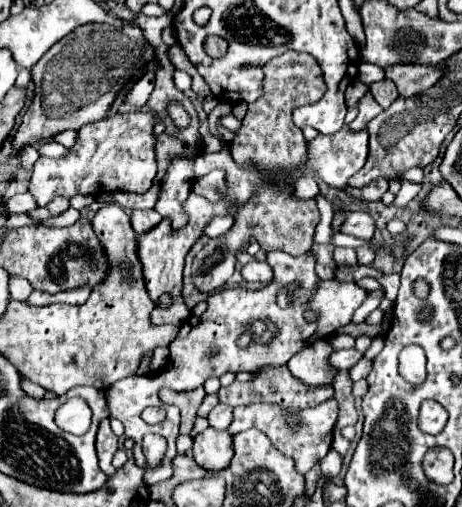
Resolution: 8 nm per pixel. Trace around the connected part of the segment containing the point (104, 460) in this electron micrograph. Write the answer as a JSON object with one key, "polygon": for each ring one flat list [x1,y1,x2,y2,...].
{"polygon":[[109,418,101,420,99,424,99,432,97,432,97,456,99,456,99,466,101,470,111,476,115,472,115,468,111,466,111,460,113,460,113,454,117,452,117,436,109,436]]}

